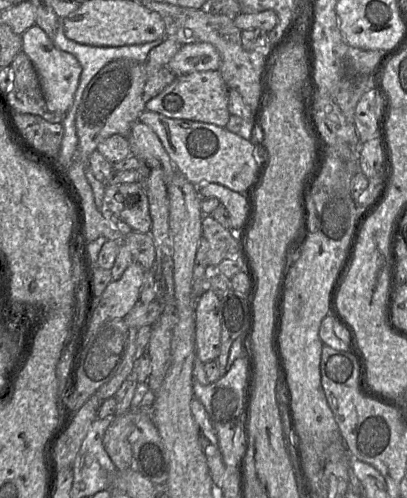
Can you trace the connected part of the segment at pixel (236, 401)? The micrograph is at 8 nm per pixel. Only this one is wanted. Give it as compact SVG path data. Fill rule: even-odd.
M241 356L237 358L230 369L219 380L206 385L193 379L193 393L206 408L215 429L219 449L224 463L238 469L239 459L243 452L243 388L246 377L246 363Z

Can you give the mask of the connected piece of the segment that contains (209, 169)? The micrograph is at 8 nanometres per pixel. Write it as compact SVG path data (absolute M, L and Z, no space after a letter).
M148 110L140 114L139 121L152 129L176 170L195 186L216 183L239 193L243 193L251 186L257 162L253 146L247 139L228 131L225 127L172 119Z

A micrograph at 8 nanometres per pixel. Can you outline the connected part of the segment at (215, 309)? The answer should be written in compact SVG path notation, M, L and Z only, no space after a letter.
M207 290L195 303L196 357L202 362L217 360L221 348L219 297Z

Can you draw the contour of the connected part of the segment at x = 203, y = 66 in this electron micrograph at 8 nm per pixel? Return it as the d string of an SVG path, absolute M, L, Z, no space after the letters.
M200 42L183 45L166 67L176 76L193 72L214 71L220 67L217 49L210 43Z

